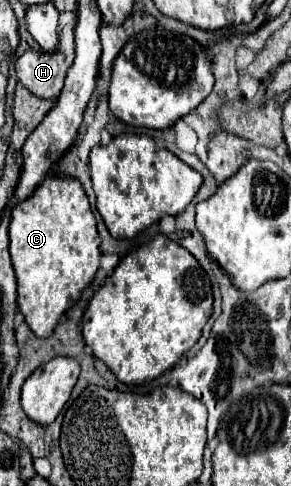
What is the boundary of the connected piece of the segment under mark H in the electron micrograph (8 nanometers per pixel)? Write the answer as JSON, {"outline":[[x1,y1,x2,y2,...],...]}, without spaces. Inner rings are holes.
{"outline":[[26,52,16,62,18,80,38,98,56,100,60,96,66,70,66,56,58,52]]}

